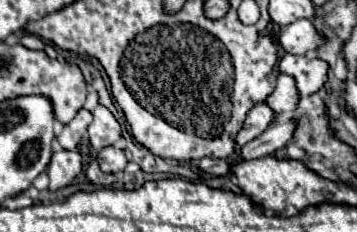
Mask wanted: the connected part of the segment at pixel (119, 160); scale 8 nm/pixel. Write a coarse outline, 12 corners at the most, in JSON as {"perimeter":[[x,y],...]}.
{"perimeter":[[103,148],[97,156],[107,174],[123,172],[127,166],[123,150]]}

